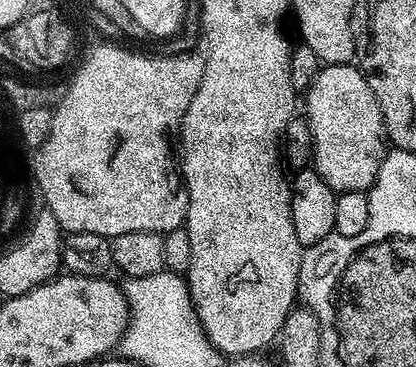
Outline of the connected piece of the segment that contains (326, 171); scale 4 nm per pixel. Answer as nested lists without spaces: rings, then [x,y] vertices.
[[[354,63],[322,65],[310,86],[304,91],[304,97],[306,97],[304,116],[310,123],[314,140],[313,168],[318,170],[324,183],[328,183],[328,187],[332,187],[335,194],[348,191],[360,191],[361,193],[369,191],[374,185],[374,180],[378,178],[378,172],[386,158],[388,138],[386,124],[380,115],[380,103],[376,103],[376,95],[372,87],[368,87],[368,79]]]

